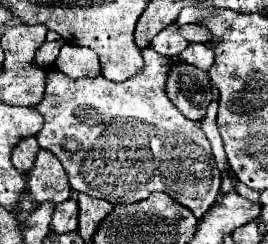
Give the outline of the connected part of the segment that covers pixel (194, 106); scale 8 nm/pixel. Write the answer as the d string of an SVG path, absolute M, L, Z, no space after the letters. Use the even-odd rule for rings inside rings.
M187 63L171 65L167 77L167 95L187 119L201 121L205 119L207 107L213 99L209 75Z

